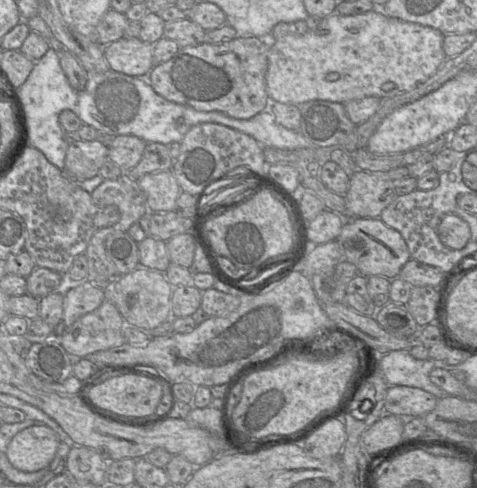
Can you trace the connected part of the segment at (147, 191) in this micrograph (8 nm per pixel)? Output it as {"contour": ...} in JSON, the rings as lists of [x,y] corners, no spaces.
{"contour":[[[171,170],[147,173],[137,181],[145,195],[149,212],[175,210],[181,189]]]}

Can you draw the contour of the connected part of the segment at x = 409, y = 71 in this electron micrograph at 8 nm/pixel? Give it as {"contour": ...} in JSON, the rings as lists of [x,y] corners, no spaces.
{"contour":[[[383,7],[358,15],[333,13],[321,20],[315,31],[271,39],[266,87],[271,102],[300,105],[312,100],[345,104],[365,97],[393,97],[415,89],[433,76],[446,61],[444,34],[438,29],[389,17]]]}

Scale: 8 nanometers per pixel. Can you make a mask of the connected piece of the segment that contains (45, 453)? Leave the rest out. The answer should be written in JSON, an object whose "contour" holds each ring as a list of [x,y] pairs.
{"contour":[[[44,423],[18,432],[10,441],[6,455],[10,464],[22,472],[36,472],[49,467],[62,439]]]}

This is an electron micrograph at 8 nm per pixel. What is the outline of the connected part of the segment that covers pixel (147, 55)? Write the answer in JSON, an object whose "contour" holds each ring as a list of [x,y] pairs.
{"contour":[[[122,37],[101,47],[111,70],[147,82],[147,75],[154,67],[154,44],[142,41],[139,37]]]}

